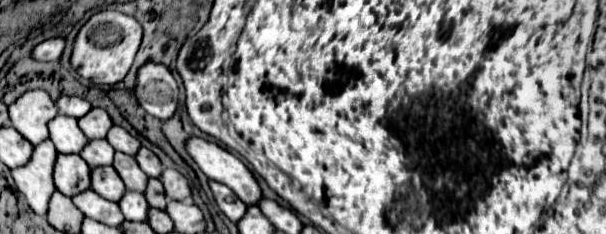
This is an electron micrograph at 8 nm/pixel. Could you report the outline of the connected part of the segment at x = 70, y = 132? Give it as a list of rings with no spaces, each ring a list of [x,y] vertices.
[[[56,115],[48,123],[48,135],[50,135],[50,141],[54,143],[56,151],[60,151],[60,153],[78,153],[88,141],[82,135],[82,131],[78,131],[76,119],[66,117],[66,115]]]

